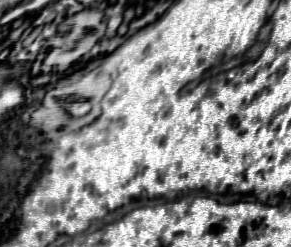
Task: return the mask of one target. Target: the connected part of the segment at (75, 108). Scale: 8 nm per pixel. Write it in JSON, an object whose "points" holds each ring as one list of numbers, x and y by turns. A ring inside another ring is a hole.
{"points":[[86,99,78,100,72,103,66,103,65,110,73,117,82,117,90,111,90,103]]}

